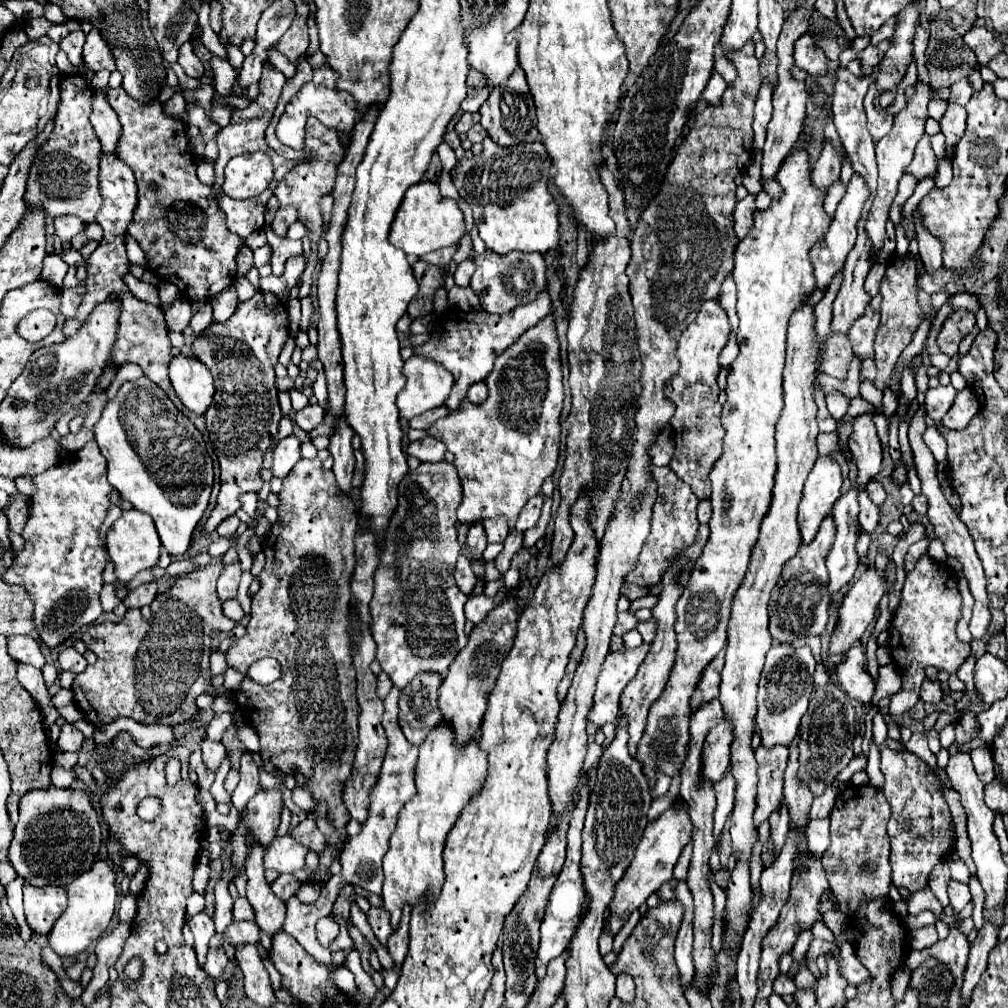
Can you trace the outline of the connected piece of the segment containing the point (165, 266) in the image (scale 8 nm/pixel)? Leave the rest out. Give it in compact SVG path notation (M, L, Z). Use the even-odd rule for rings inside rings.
M123 87L107 89L107 99L115 109L123 127L121 139L119 139L119 157L133 169L137 177L137 187L139 187L137 197L147 199L147 203L143 203L143 207L137 209L137 219L133 217L133 221L127 227L127 233L145 251L147 271L153 271L155 275L159 275L159 279L173 283L181 291L183 299L189 299L189 301L213 299L217 293L233 285L235 269L237 269L235 257L243 245L243 239L227 229L225 215L217 207L213 187L201 183L195 173L197 163L187 139L187 123L165 115L163 105L155 99L153 101L133 99Z

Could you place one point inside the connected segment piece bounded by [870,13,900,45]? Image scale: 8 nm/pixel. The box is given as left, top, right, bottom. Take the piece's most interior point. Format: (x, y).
(887, 30)

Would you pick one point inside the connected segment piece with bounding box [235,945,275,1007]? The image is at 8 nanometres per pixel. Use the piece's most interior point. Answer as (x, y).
(257, 987)

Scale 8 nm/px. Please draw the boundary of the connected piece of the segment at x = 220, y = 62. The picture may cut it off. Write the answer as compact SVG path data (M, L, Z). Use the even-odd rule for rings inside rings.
M217 55L211 57L211 65L215 69L215 91L217 91L217 95L221 95L221 97L229 95L233 89L233 83L235 83L235 69L231 67L231 63L227 59L217 57Z

